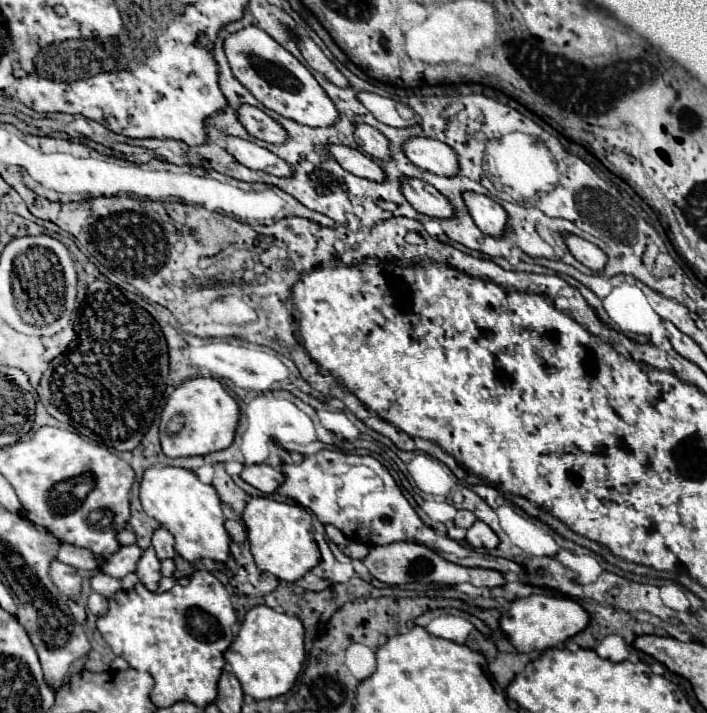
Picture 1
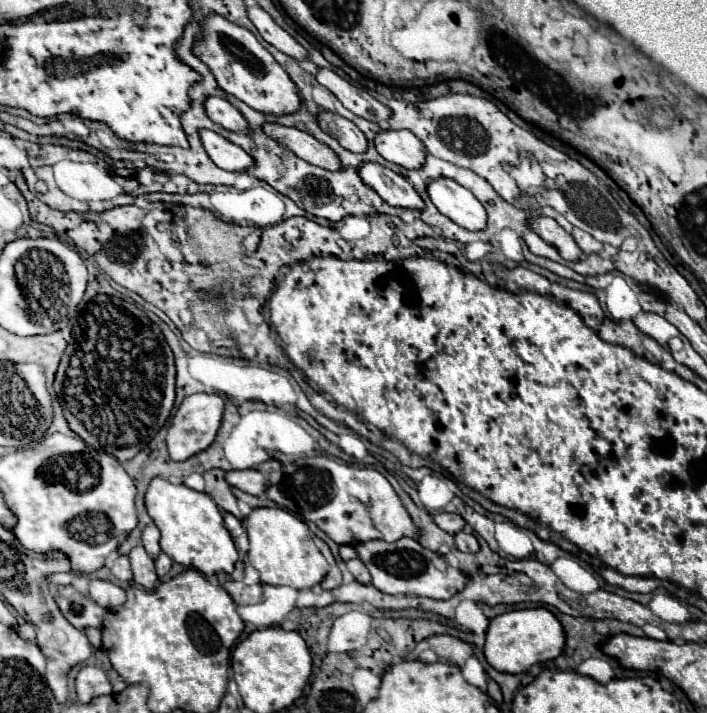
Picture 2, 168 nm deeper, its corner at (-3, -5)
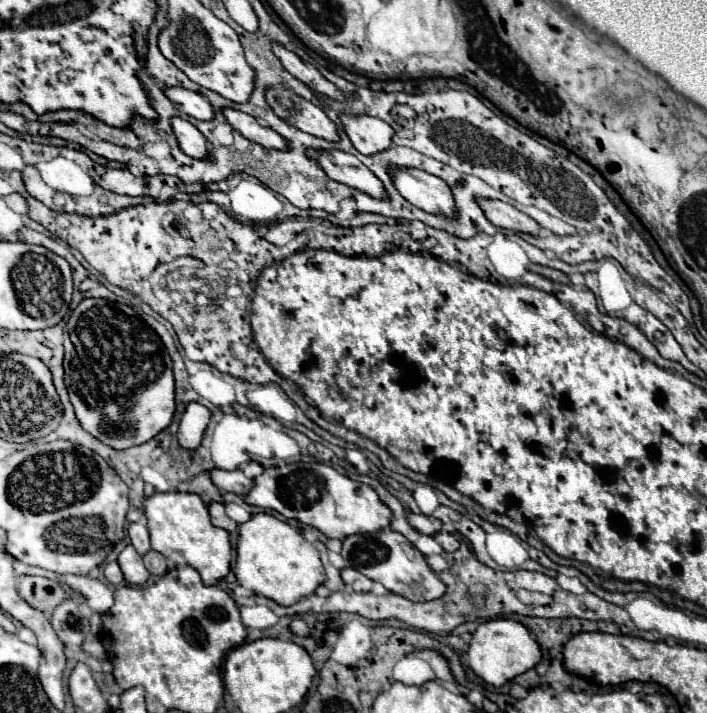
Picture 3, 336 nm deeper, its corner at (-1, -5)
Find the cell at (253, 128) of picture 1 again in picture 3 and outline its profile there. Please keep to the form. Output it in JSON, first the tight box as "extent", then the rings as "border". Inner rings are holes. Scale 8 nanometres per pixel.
{"extent":[163,87,215,121],"border":[[[165,87],[163,89],[167,99],[185,115],[191,115],[195,119],[203,119],[203,121],[211,121],[215,117],[215,109],[211,107],[211,103],[195,93],[195,91],[187,91],[183,87]]]}

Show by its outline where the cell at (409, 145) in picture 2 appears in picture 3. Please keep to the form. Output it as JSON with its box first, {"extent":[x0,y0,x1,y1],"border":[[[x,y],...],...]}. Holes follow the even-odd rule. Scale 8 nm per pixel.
{"extent":[339,113,395,155],"border":[[[343,113],[339,115],[339,119],[351,145],[359,153],[373,155],[391,147],[391,137],[395,131],[385,121],[369,115],[351,115],[351,113]]]}

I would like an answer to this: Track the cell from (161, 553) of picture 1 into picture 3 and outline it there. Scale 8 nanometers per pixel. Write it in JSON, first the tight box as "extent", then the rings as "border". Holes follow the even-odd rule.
{"extent":[127,523,151,555],"border":[[[131,523],[127,527],[127,535],[129,535],[131,545],[135,547],[135,551],[139,555],[145,555],[151,549],[151,545],[149,545],[149,531],[147,531],[147,527],[143,523]]]}

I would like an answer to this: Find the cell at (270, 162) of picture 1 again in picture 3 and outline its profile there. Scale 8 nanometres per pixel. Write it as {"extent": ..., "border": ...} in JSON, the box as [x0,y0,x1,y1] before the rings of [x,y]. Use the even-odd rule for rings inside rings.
{"extent":[171,117,209,159],"border":[[[173,117],[171,119],[171,129],[173,129],[173,135],[179,143],[179,149],[193,157],[193,159],[205,159],[209,157],[209,151],[207,151],[207,141],[205,137],[187,121],[179,119],[179,117]]]}

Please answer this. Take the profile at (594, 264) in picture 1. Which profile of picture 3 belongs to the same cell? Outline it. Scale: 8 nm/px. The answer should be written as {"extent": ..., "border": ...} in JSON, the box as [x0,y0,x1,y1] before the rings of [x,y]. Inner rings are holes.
{"extent":[477,199,539,235],"border":[[[477,199],[477,205],[481,207],[483,215],[497,227],[507,229],[507,231],[523,231],[523,233],[531,233],[531,235],[539,235],[539,225],[527,217],[525,213],[517,211],[513,205],[507,205],[503,201],[497,199]]]}

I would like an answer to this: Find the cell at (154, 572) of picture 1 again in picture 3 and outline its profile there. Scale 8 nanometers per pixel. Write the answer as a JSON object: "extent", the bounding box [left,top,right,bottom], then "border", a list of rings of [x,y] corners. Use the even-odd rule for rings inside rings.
{"extent":[117,545,149,585],"border":[[[127,545],[119,557],[117,557],[117,563],[123,571],[123,577],[129,585],[143,585],[149,577],[149,571],[145,569],[143,565],[143,557],[137,555],[137,551],[133,549],[133,545]]]}

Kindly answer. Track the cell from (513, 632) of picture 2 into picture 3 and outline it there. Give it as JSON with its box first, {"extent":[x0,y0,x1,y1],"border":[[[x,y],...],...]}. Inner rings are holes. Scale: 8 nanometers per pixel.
{"extent":[467,619,541,687],"border":[[[491,619],[481,623],[473,633],[467,649],[469,669],[483,683],[493,687],[501,687],[509,683],[513,677],[529,671],[539,663],[539,659],[541,659],[541,649],[533,639],[533,635],[529,635],[529,629],[511,619]]]}

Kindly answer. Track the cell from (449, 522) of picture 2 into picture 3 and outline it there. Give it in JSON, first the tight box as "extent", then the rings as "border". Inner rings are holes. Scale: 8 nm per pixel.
{"extent":[407,511,443,535],"border":[[[407,511],[407,523],[409,523],[415,531],[419,531],[419,533],[423,533],[423,535],[435,535],[435,533],[439,533],[439,531],[443,529],[443,523],[441,523],[439,519],[427,517],[427,515],[415,515],[415,513],[411,513],[411,511]]]}

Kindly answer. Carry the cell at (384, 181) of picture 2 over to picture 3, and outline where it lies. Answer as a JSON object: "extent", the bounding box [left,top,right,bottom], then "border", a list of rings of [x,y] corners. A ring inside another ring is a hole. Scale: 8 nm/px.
{"extent":[311,149,385,199],"border":[[[329,149],[329,151],[315,151],[311,155],[311,159],[317,161],[317,165],[333,181],[359,189],[363,193],[369,193],[375,199],[385,197],[385,189],[383,189],[381,181],[355,155],[343,153],[339,149]]]}

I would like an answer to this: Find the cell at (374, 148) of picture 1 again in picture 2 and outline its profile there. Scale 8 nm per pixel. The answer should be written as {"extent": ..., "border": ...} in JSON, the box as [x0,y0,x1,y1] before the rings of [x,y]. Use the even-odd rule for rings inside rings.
{"extent":[319,111,369,153],"border":[[[323,111],[319,115],[319,123],[321,123],[323,131],[333,135],[351,153],[365,153],[367,151],[367,147],[369,147],[367,137],[349,119],[345,119],[341,115],[335,115],[335,113],[329,113],[329,111]]]}

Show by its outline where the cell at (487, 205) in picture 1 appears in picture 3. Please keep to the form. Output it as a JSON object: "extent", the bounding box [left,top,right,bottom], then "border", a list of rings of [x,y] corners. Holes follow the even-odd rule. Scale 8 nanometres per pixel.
{"extent":[387,167,455,217],"border":[[[389,167],[387,173],[389,173],[395,189],[411,205],[415,205],[427,213],[441,213],[447,217],[455,215],[451,189],[439,177],[429,175],[421,169],[411,169],[411,167],[409,169]]]}

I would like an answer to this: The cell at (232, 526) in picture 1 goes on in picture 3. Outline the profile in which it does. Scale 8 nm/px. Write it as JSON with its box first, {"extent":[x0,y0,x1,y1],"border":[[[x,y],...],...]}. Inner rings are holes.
{"extent":[209,503,237,533],"border":[[[209,503],[209,515],[211,515],[211,523],[215,527],[221,527],[221,529],[225,529],[229,533],[233,533],[237,529],[237,523],[227,517],[223,503]]]}

